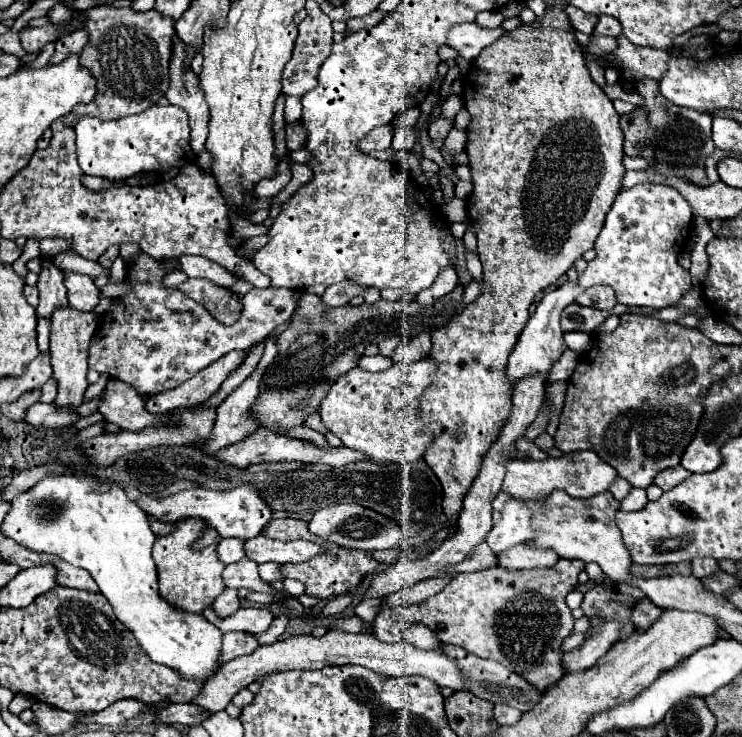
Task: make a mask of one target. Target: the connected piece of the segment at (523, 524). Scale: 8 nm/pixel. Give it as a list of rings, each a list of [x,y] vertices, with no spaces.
[[[508,500],[500,512],[500,522],[496,522],[486,536],[488,546],[498,554],[514,544],[530,542],[534,538],[532,516],[534,514],[532,508],[528,508],[528,500]]]

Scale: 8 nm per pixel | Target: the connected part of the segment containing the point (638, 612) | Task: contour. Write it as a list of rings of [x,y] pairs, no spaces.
[[[642,598],[642,600],[636,600],[630,616],[632,616],[632,622],[636,628],[648,628],[660,614],[662,614],[662,610],[658,606],[654,606],[650,600]]]

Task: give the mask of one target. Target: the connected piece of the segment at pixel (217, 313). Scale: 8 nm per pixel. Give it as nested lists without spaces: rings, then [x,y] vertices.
[[[190,278],[180,286],[180,290],[194,302],[202,304],[210,316],[224,326],[234,324],[242,314],[242,298],[206,278]]]

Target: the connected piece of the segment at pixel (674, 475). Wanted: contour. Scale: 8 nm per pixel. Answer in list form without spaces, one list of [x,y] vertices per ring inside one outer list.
[[[674,466],[674,468],[668,468],[668,470],[664,470],[662,474],[658,474],[656,478],[654,478],[654,484],[656,486],[660,486],[664,492],[666,490],[672,490],[674,486],[678,486],[682,480],[686,480],[690,476],[690,472],[688,470],[684,470],[682,466]]]

